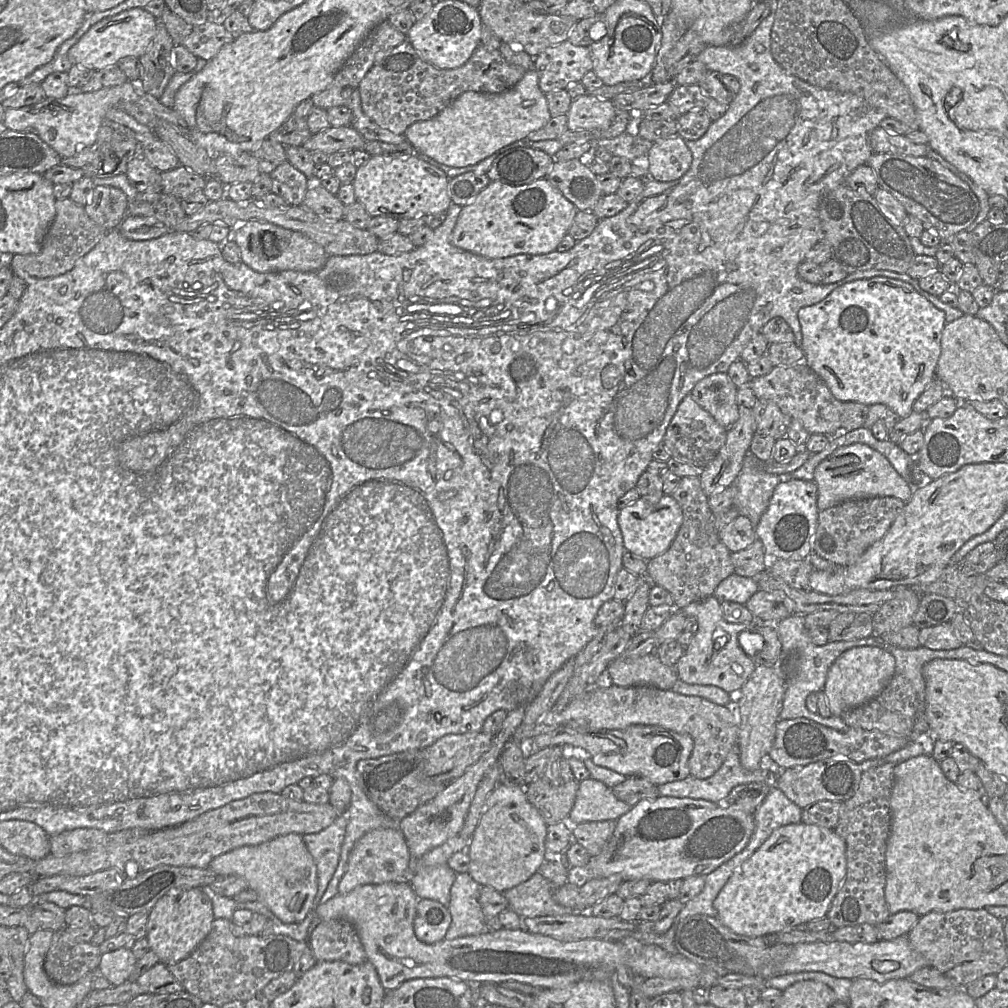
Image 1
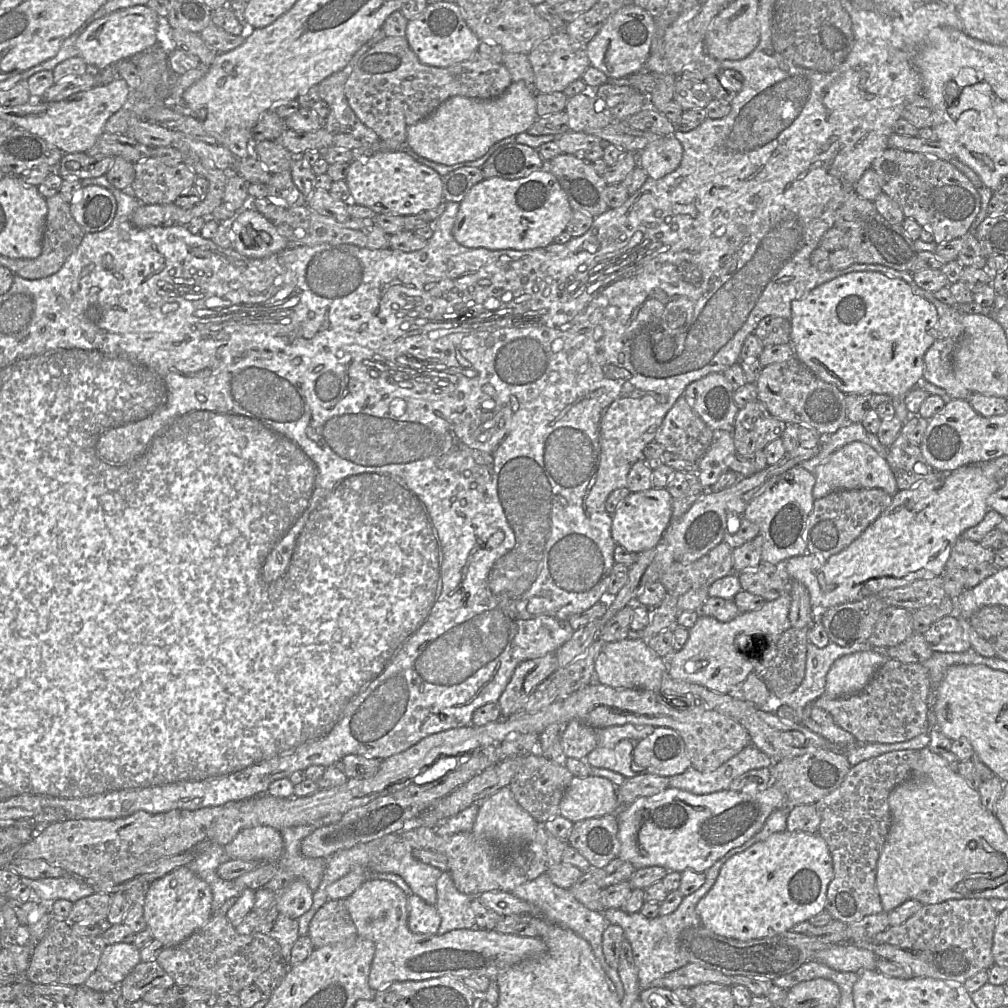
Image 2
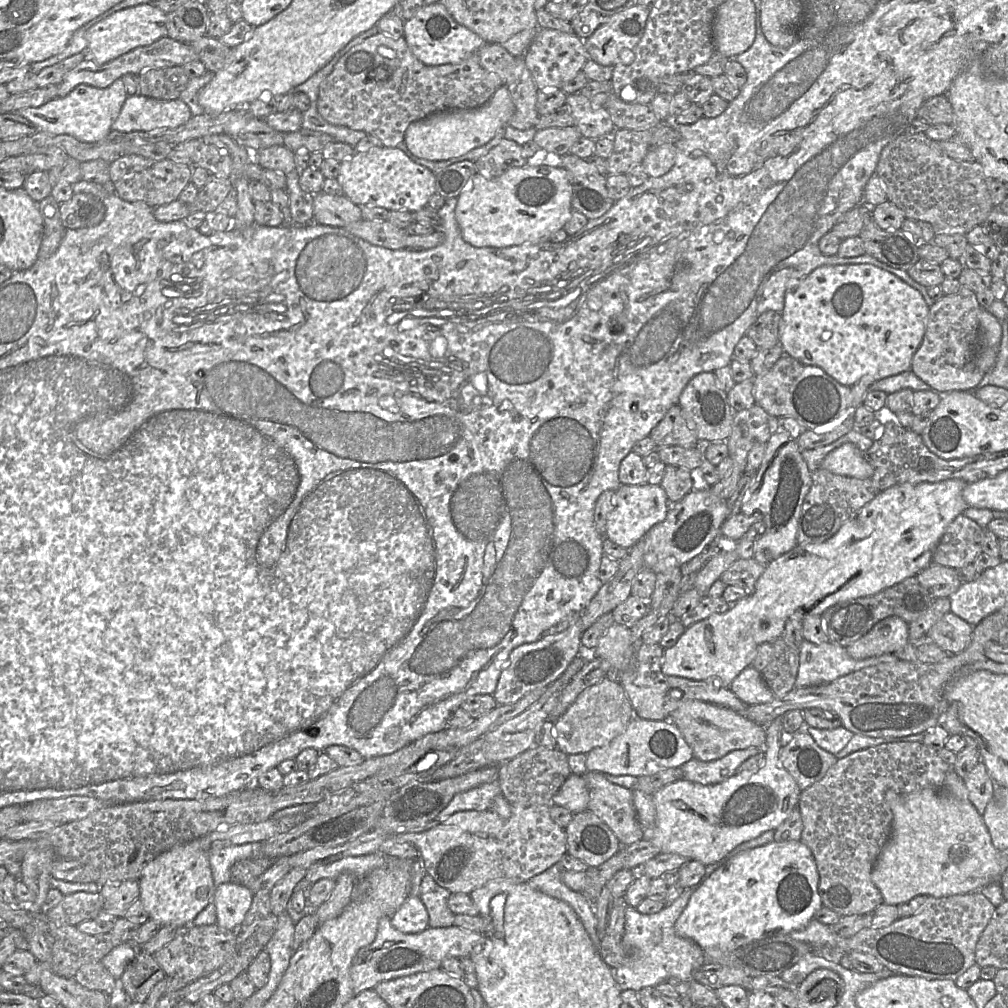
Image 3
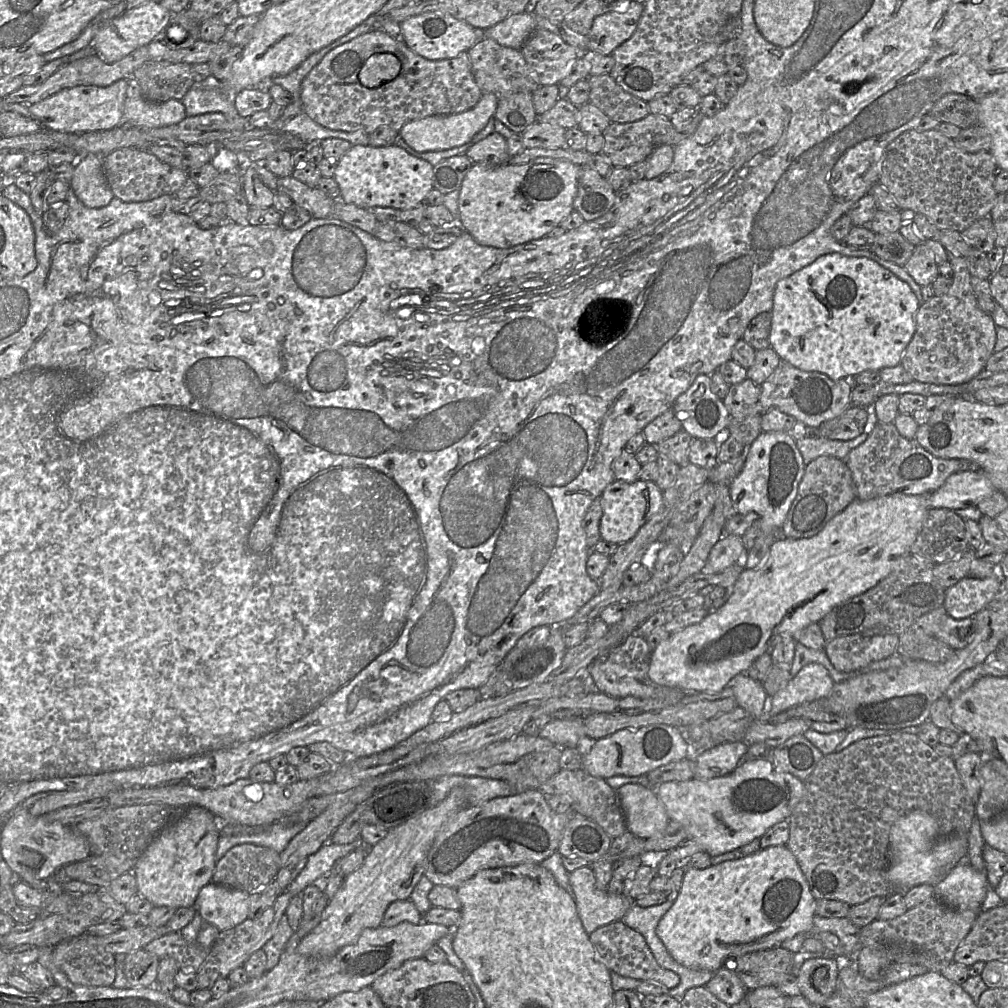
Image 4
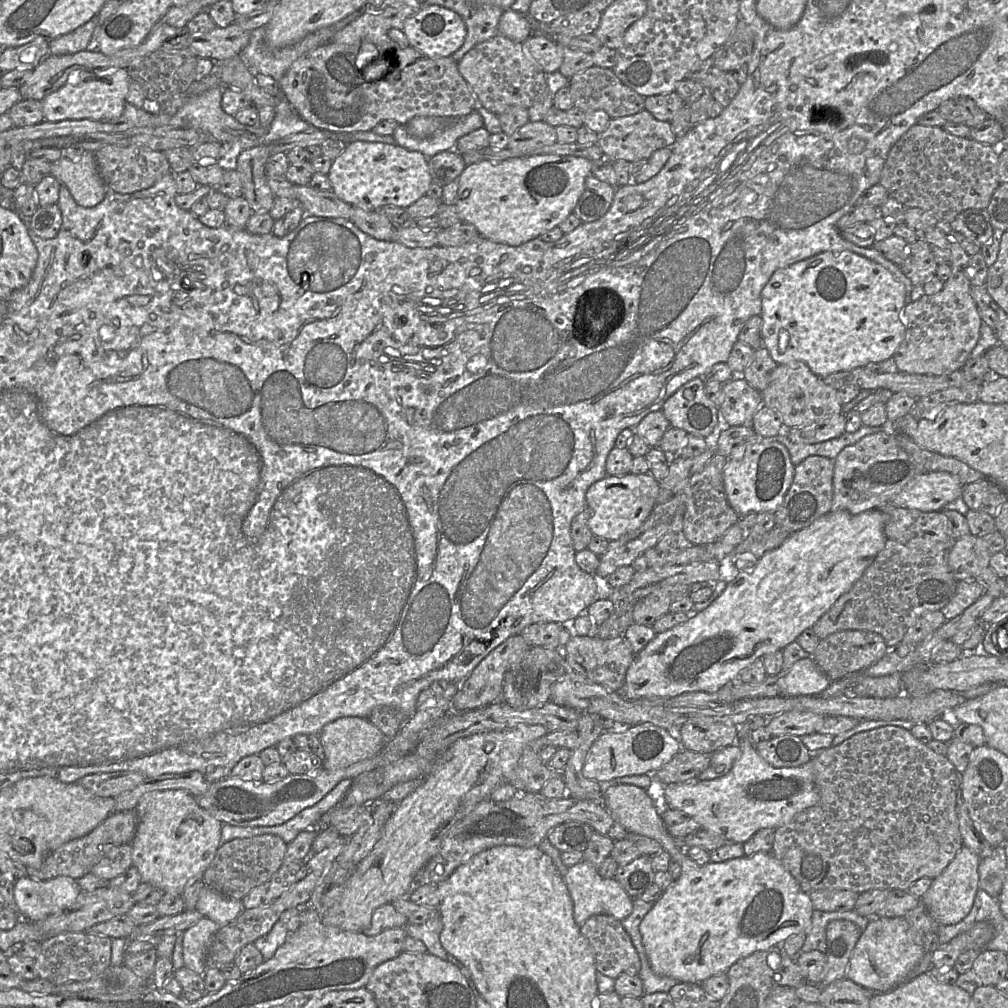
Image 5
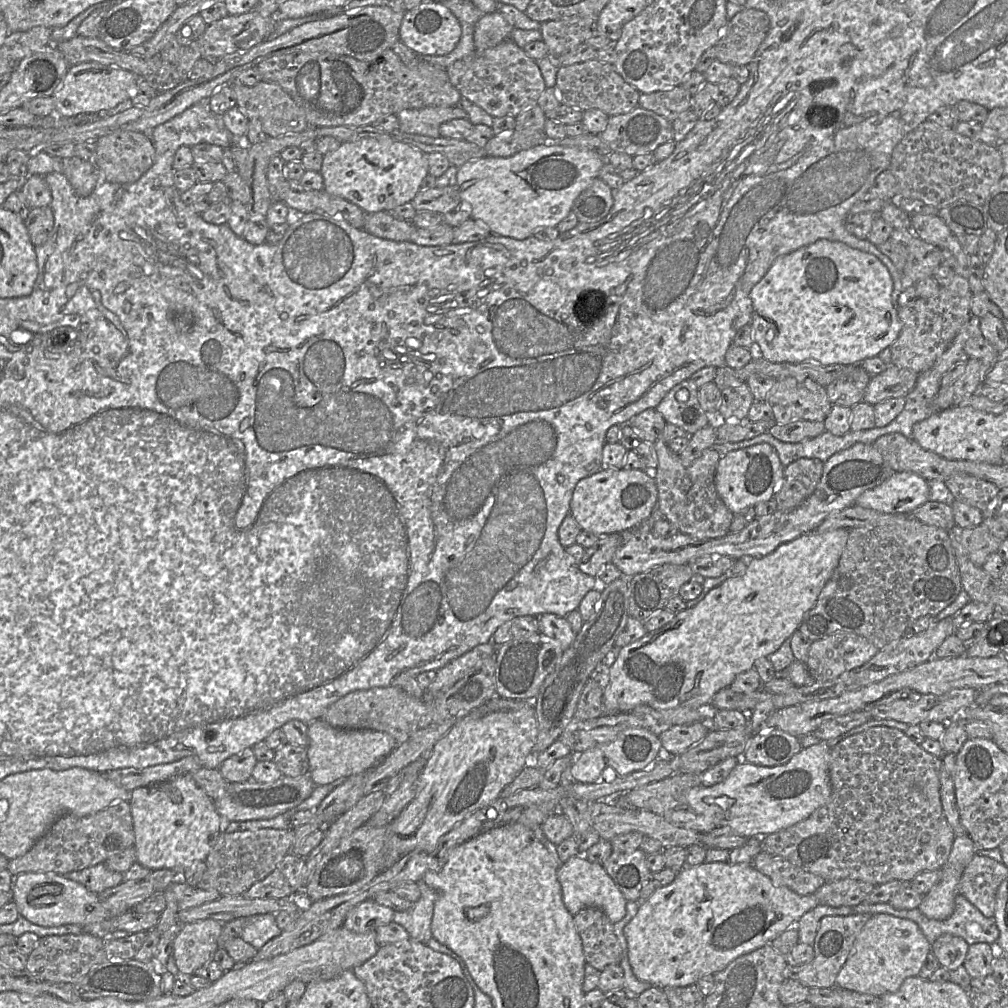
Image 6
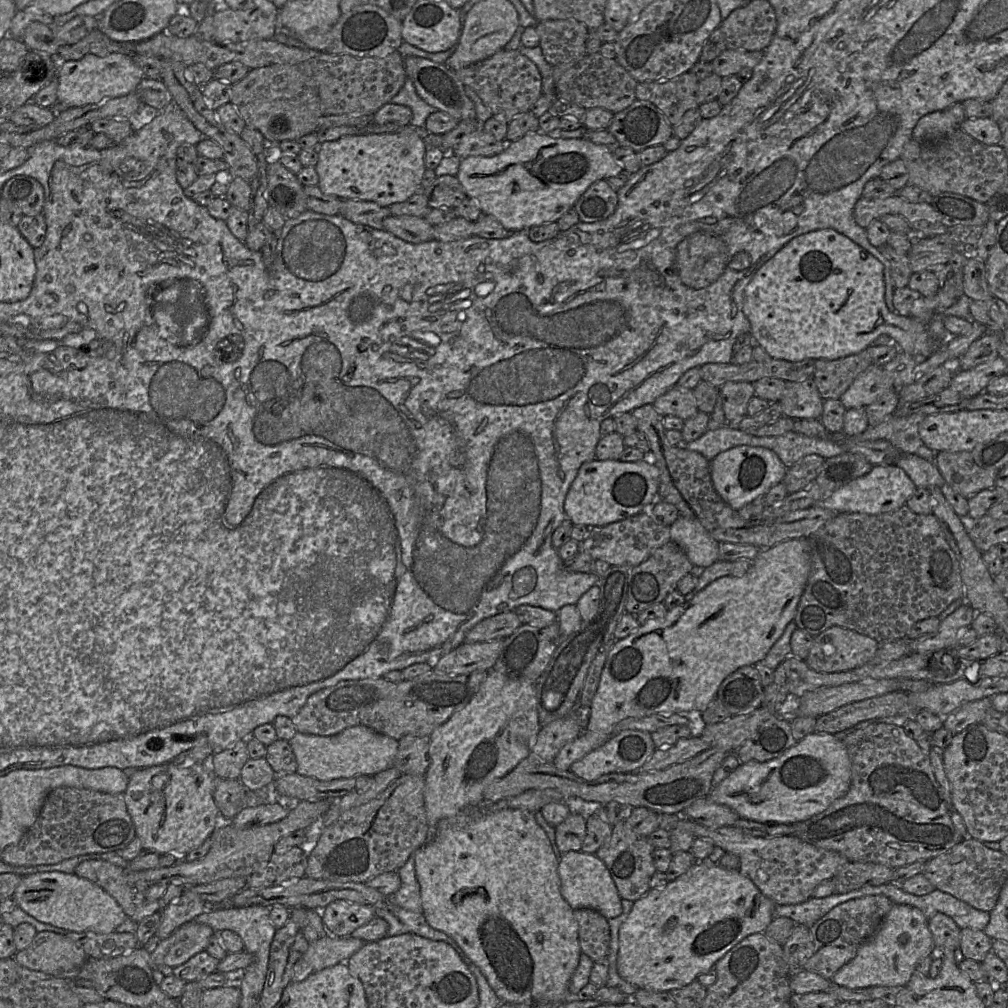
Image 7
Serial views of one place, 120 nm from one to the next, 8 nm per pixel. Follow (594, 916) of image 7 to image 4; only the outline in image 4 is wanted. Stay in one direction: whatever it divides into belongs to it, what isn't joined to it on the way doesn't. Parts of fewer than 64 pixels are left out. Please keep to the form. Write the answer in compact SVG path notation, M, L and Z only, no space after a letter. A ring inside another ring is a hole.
M621 920L599 927L589 934L589 940L595 948L599 962L611 972L637 980L656 981L668 989L676 987L680 982L676 973L658 965L644 937Z

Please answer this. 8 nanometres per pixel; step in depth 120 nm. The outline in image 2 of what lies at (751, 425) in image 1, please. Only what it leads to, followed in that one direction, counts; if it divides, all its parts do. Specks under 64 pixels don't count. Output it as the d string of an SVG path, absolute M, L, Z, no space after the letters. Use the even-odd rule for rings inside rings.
M714 431L714 437L708 451L698 462L698 478L705 489L715 484L721 474L728 470L726 458L735 454L732 431Z

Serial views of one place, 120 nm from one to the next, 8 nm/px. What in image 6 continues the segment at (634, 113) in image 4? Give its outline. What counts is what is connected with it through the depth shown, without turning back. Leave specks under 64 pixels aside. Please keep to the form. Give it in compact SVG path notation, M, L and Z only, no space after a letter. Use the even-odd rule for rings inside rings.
M598 59L559 67L554 88L562 104L581 111L599 109L609 117L628 113L639 106L640 92L622 78L613 64Z

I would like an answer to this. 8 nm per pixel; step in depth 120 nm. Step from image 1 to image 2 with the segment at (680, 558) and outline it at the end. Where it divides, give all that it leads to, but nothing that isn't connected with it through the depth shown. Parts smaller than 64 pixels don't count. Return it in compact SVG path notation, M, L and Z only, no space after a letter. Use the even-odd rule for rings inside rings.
M676 470L665 488L672 497L672 522L683 516L707 491L696 473ZM725 542L719 543L707 554L689 563L673 563L659 581L667 592L680 597L691 589L709 588L716 580L734 571L733 549Z

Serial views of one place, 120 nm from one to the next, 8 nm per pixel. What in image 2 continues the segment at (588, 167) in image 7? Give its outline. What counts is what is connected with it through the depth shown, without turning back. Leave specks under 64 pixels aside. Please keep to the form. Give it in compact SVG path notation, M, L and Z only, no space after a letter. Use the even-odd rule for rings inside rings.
M546 169L517 179L485 178L475 184L459 204L453 236L459 244L472 249L531 250L547 247L566 229L573 214L565 190Z

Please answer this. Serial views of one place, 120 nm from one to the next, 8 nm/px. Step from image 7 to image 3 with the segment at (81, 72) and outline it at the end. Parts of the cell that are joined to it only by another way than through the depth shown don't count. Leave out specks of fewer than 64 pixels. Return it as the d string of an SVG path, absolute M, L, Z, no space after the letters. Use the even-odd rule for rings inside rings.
M119 78L107 88L78 85L64 97L54 98L40 107L20 109L15 113L30 121L38 131L70 135L82 142L95 143L109 135L127 97L124 82Z

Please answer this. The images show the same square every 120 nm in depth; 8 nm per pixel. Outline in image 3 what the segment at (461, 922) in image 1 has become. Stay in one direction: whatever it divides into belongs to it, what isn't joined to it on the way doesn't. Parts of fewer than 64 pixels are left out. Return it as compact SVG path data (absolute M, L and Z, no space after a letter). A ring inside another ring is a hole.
M428 874L422 878L420 899L429 914L429 927L445 928L454 926L455 914L448 907L451 892L436 883Z

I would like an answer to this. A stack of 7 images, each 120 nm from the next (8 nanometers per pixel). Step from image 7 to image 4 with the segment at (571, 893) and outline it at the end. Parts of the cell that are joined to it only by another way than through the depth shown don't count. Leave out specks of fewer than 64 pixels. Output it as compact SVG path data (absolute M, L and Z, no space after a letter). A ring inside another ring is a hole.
M590 865L569 873L569 884L585 932L620 921L633 903L624 895L613 895L596 888Z

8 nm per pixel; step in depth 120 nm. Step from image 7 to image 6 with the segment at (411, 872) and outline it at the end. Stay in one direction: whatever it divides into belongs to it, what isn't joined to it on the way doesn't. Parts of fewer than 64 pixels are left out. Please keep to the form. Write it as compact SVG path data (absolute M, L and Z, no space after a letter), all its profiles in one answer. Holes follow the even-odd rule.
M422 880L417 882L421 896L413 906L402 912L395 911L393 922L402 926L410 938L422 944L433 938L431 922L434 912L435 892Z

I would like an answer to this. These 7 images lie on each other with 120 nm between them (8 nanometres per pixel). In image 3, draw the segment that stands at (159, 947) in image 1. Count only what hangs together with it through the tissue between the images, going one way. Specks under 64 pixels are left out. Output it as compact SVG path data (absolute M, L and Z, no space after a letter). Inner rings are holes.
M198 838L170 848L156 856L143 869L138 880L139 899L151 919L163 926L185 927L213 900L215 883L209 862L209 852Z

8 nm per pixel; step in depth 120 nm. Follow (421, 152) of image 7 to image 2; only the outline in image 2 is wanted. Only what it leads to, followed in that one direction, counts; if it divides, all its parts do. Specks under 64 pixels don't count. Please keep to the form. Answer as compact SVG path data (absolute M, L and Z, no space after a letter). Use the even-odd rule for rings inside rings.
M380 151L368 159L352 160L345 179L351 203L366 206L377 214L416 215L436 208L444 199L442 176L404 151Z

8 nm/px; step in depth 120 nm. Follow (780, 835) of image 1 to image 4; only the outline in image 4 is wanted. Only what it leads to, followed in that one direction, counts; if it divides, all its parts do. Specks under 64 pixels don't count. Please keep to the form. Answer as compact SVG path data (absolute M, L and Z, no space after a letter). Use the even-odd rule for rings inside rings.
M786 845L771 846L759 849L748 856L725 861L717 865L711 865L701 870L685 867L682 886L680 890L675 893L673 905L660 919L656 928L656 934L661 939L670 955L679 964L692 969L716 972L721 969L722 965L729 957L743 956L756 951L772 949L781 945L786 939L792 938L800 933L811 931L813 929L813 917L816 915L815 907L816 899L813 897L809 884L793 853Z

